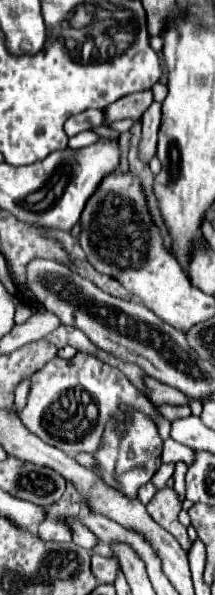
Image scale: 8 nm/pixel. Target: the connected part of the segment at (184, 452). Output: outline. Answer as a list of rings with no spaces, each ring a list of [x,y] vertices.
[[[169,437],[164,440],[162,447],[162,460],[168,464],[168,462],[182,462],[182,460],[188,465],[192,464],[195,459],[195,451],[188,448],[187,446],[182,446],[180,442],[174,442],[174,440]]]

